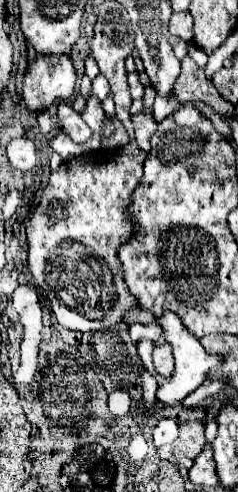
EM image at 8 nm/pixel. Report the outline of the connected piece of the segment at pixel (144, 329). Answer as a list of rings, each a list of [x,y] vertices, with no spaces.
[[[153,322],[153,324],[131,324],[129,326],[129,336],[133,340],[133,344],[141,342],[141,340],[153,340],[153,338],[161,338],[161,330],[159,326]]]

